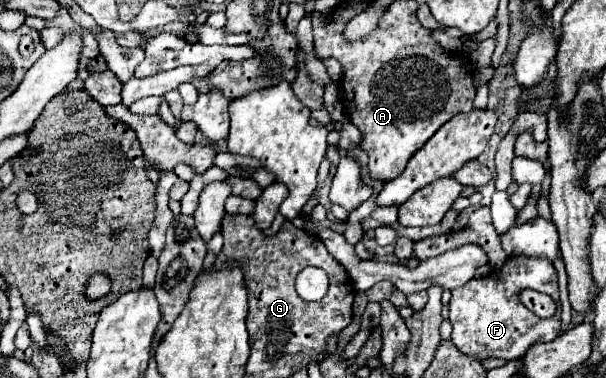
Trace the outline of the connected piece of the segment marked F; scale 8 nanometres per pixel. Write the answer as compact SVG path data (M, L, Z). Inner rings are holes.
M510 257L504 267L492 269L490 275L482 279L470 279L462 287L452 291L450 299L450 321L452 321L452 343L468 355L476 359L502 357L502 359L518 359L522 357L534 343L552 341L560 333L560 297L558 297L558 277L552 263L544 257ZM522 289L534 289L550 295L556 301L556 313L550 319L542 319L526 309L518 293Z

